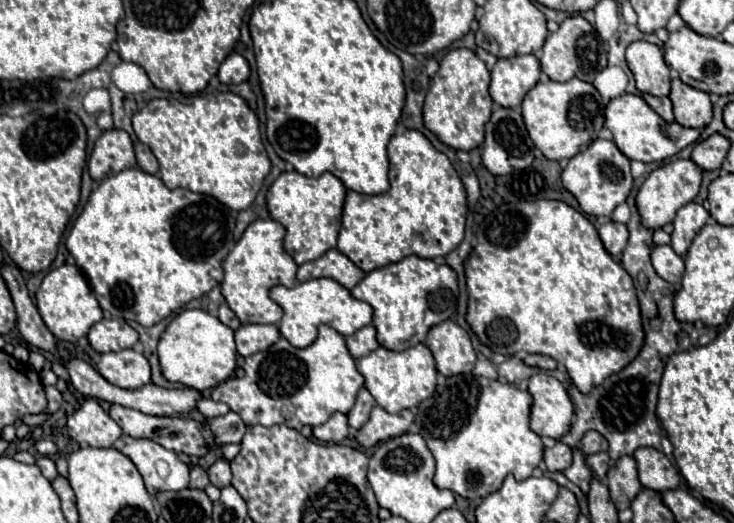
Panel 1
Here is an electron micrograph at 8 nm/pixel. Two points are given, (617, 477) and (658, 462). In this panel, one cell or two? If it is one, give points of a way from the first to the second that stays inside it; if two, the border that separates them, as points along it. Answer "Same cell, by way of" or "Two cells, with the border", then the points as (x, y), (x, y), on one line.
Two cells, with the border (633, 456), (633, 458), (636, 460), (638, 477), (642, 487)

